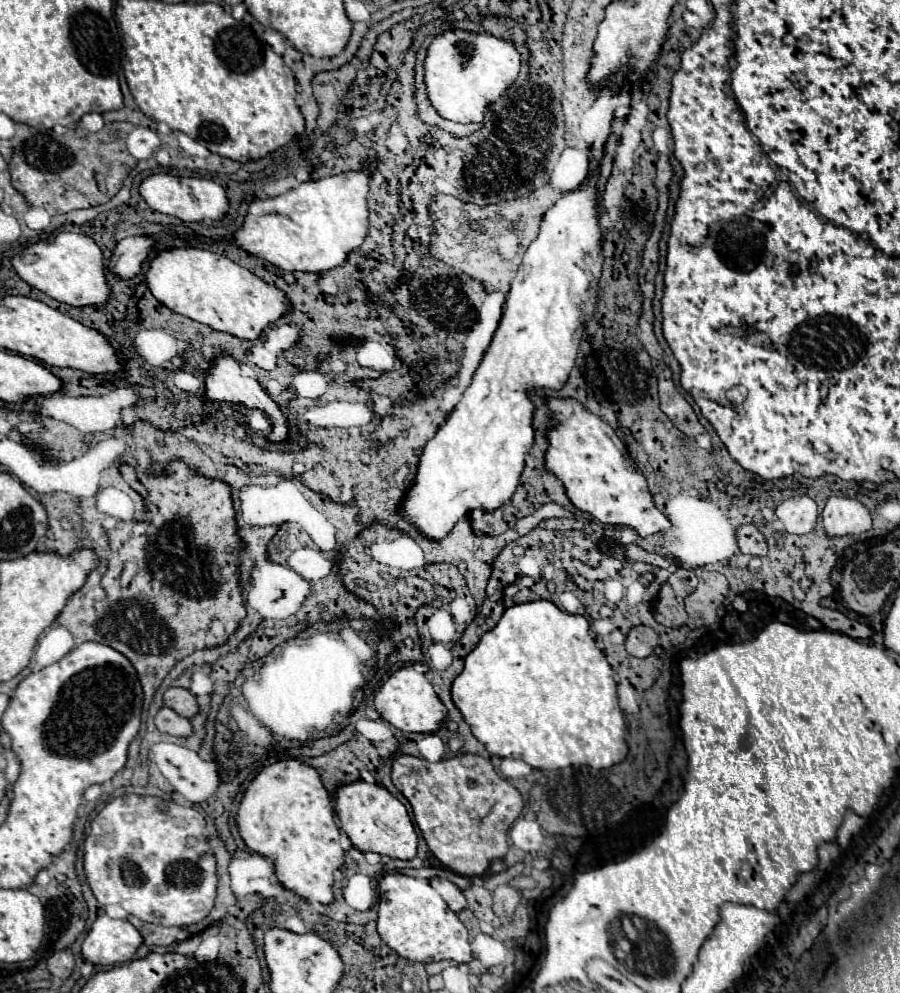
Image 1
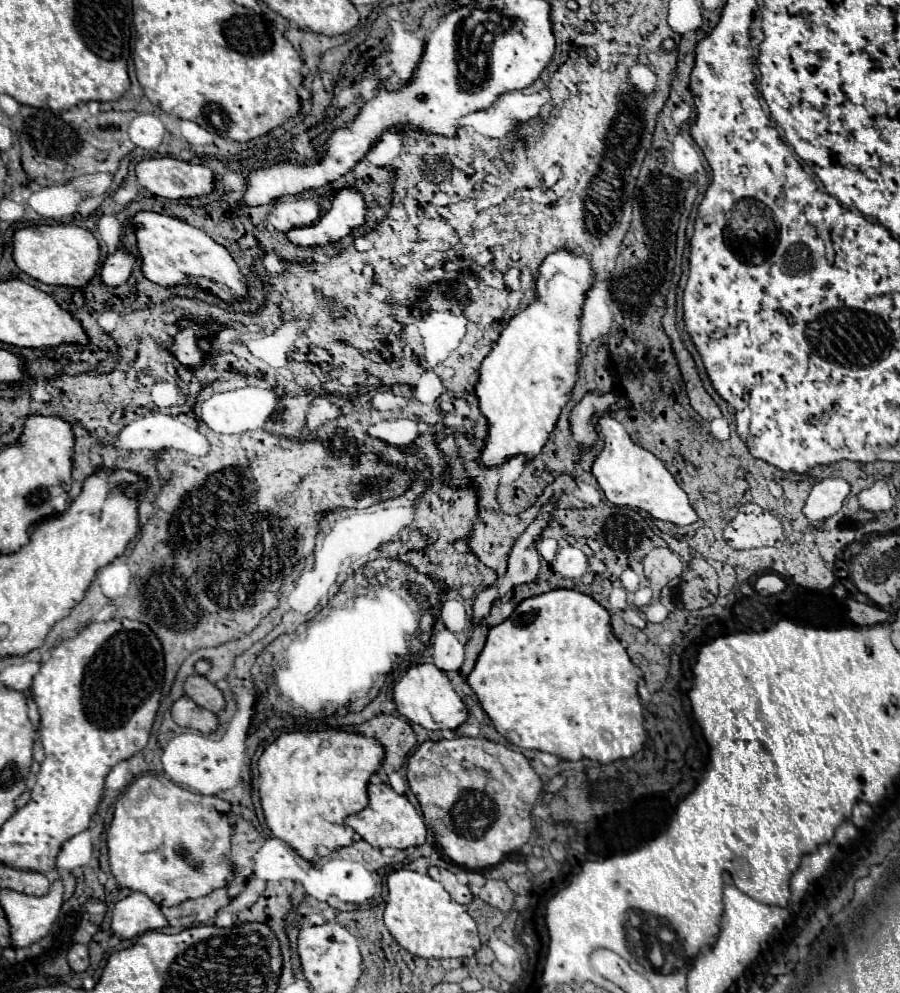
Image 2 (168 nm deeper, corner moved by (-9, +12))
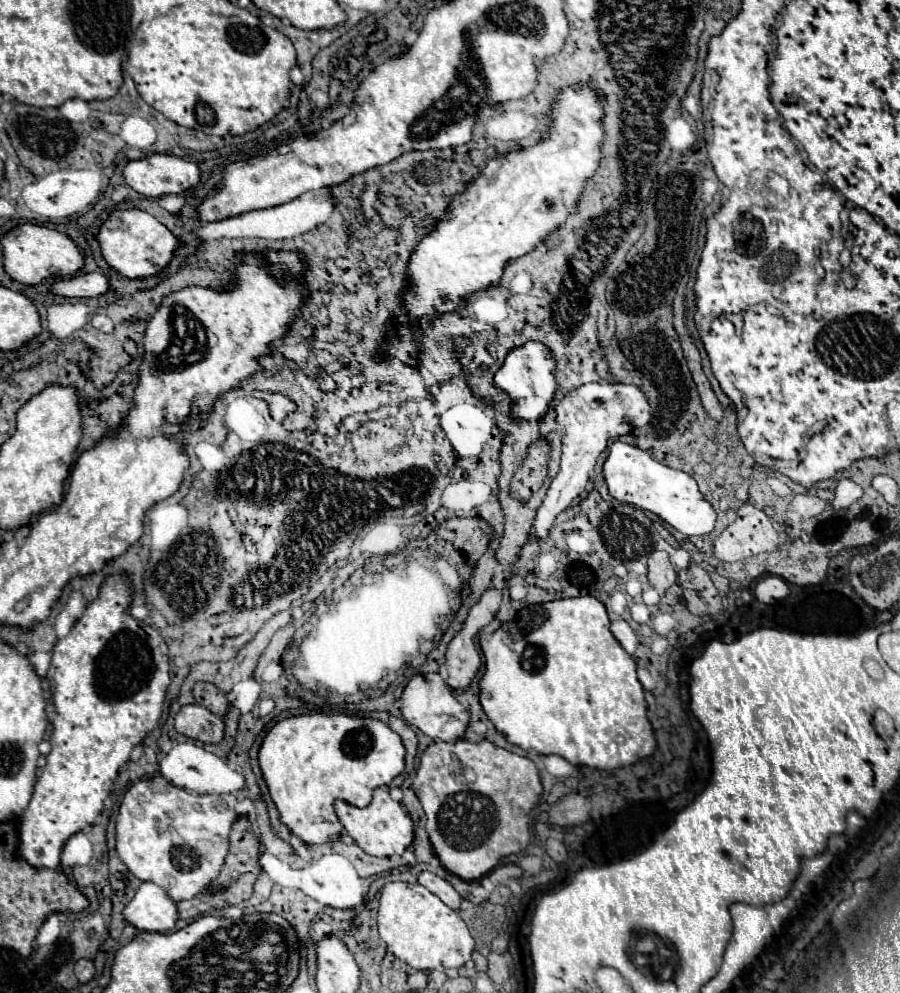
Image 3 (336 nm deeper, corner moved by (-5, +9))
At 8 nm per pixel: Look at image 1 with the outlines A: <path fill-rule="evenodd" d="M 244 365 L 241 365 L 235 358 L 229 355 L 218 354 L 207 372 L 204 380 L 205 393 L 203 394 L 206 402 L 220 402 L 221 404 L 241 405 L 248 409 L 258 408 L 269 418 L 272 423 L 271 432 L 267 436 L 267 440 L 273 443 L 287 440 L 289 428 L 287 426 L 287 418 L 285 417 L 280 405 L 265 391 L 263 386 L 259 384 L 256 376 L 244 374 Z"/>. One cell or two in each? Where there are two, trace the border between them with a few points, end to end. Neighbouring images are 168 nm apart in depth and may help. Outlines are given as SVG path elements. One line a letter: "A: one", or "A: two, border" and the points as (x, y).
A: one

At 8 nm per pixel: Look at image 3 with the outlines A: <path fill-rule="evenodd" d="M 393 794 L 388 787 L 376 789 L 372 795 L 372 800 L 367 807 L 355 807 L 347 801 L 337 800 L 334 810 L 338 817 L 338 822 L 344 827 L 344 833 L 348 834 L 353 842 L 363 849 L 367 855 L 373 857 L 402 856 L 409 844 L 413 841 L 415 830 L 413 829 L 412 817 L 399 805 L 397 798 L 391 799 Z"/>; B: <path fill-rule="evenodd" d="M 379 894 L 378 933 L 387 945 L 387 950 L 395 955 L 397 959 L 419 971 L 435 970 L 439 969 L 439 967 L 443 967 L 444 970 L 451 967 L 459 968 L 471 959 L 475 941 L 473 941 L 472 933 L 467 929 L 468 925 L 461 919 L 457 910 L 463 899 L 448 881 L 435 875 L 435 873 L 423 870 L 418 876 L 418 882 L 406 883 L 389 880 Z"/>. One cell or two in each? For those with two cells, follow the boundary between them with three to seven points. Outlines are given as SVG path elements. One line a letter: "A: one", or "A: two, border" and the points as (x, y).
A: one
B: two, border (418, 881), (437, 896), (457, 912)

